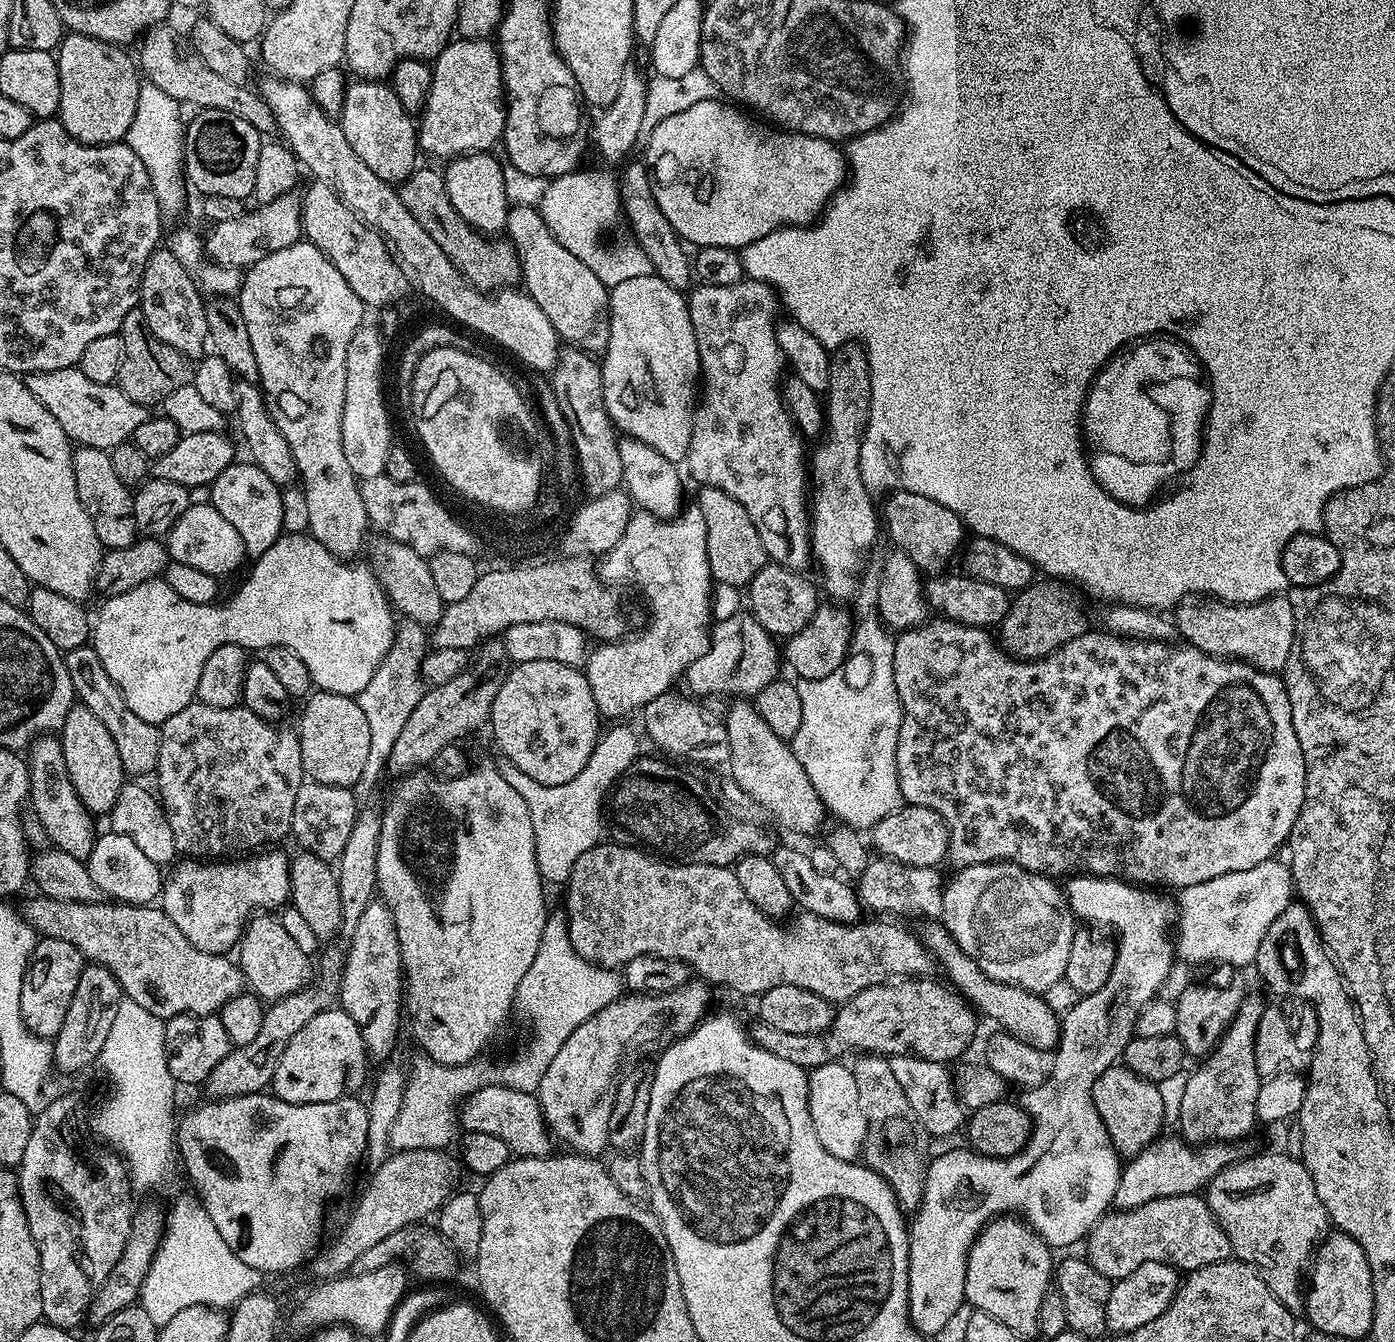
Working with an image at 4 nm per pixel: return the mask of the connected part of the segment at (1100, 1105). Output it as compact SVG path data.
M1113 1066L1107 1068L1094 1082L1092 1101L1110 1134L1112 1144L1121 1157L1137 1156L1143 1148L1150 1146L1161 1135L1164 1124L1164 1096L1159 1083L1134 1074L1129 1068Z

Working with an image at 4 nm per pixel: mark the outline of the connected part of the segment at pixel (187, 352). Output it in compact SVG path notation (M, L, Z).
M168 246L157 247L144 267L138 301L138 310L143 314L152 336L166 342L166 346L174 346L174 350L188 357L189 361L199 361L209 347L205 303L191 272L174 258Z

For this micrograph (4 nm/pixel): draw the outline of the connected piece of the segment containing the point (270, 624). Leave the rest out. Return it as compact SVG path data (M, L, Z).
M301 531L302 533L290 532L281 534L274 542L274 546L270 546L270 550L266 550L258 557L253 563L256 565L253 566L252 573L241 582L240 589L225 604L199 604L196 600L187 600L182 593L175 592L167 584L167 579L164 578L147 580L142 582L142 586L134 586L134 590L126 590L126 594L109 596L103 601L104 605L101 606L97 616L95 613L94 623L90 628L90 643L92 649L98 654L98 658L102 658L102 666L106 670L106 674L110 674L110 678L114 678L114 682L122 690L122 698L126 698L126 706L130 706L130 710L134 710L134 714L138 714L138 718L146 718L146 722L159 726L165 720L174 718L174 714L178 714L178 710L193 703L196 700L196 691L198 690L198 674L202 674L202 662L206 662L206 658L210 658L210 654L214 654L214 650L218 650L218 646L223 644L237 644L246 650L286 646L290 650L294 650L298 654L298 658L302 658L302 662L306 662L306 670L310 670L310 678L319 691L355 698L360 691L364 690L394 642L398 620L394 615L394 609L388 595L384 592L383 586L380 585L380 579L376 577L375 571L367 563L364 565L339 560L337 556L330 554L330 550L326 550L326 546L322 546L322 542L318 542L311 534L305 534L303 531Z

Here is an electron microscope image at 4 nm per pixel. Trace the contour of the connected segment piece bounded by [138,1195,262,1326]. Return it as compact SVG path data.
M188 1196L182 1197L172 1209L167 1209L164 1237L140 1287L139 1307L150 1314L157 1326L170 1322L174 1314L187 1307L231 1309L242 1297L261 1287L262 1274L246 1266L246 1262L226 1246L222 1234L218 1234L218 1226L210 1222L210 1214L206 1214L203 1204Z

